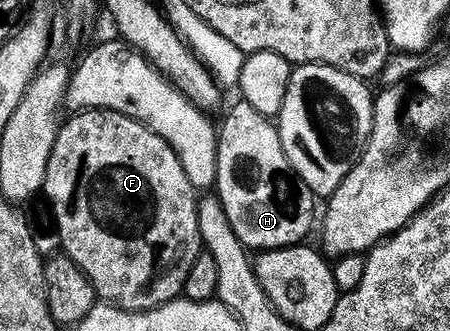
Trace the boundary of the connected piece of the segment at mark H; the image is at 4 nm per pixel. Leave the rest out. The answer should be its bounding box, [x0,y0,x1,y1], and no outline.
[213,101,317,251]

